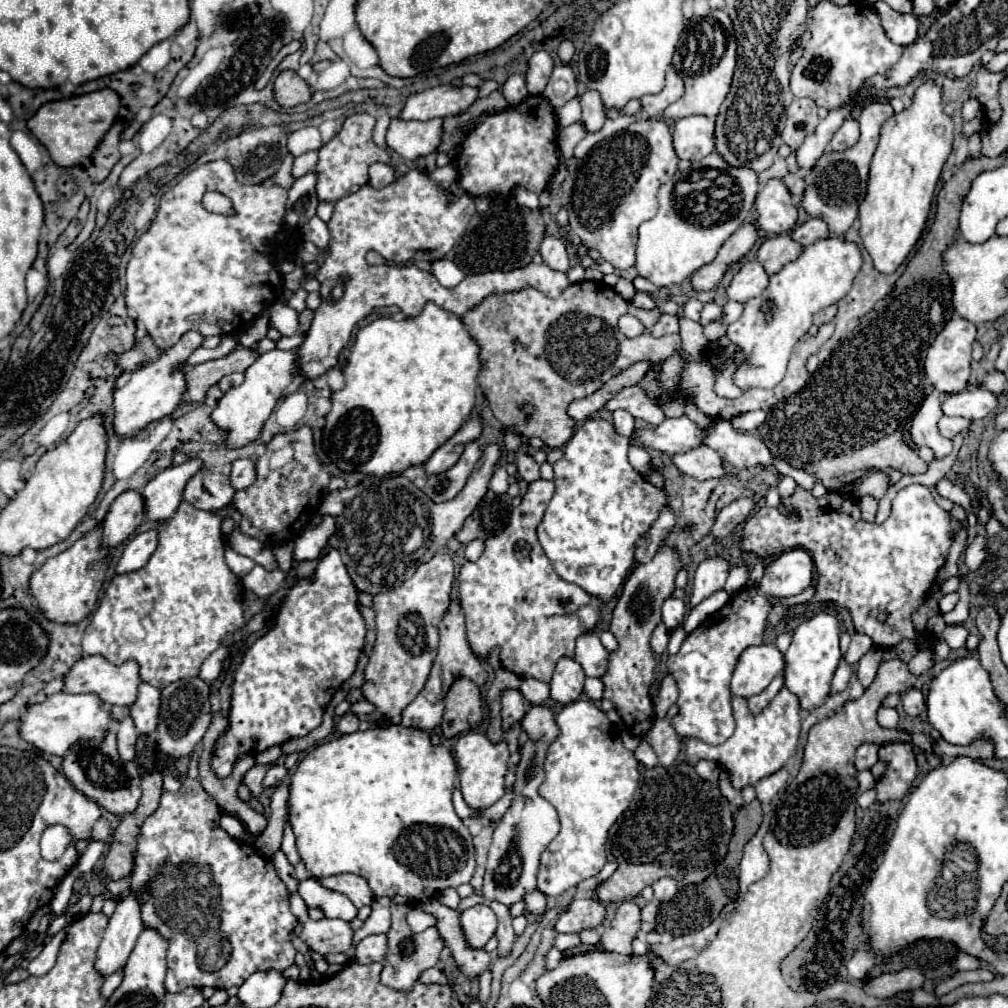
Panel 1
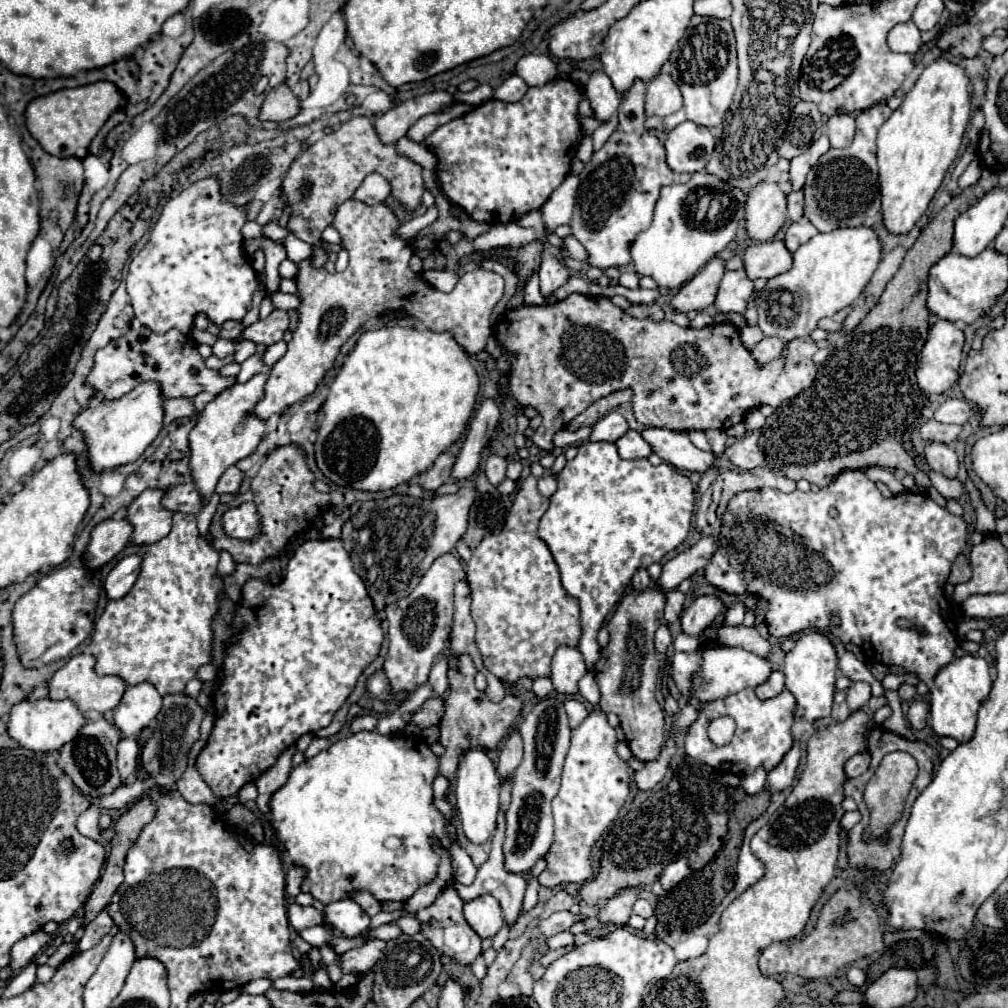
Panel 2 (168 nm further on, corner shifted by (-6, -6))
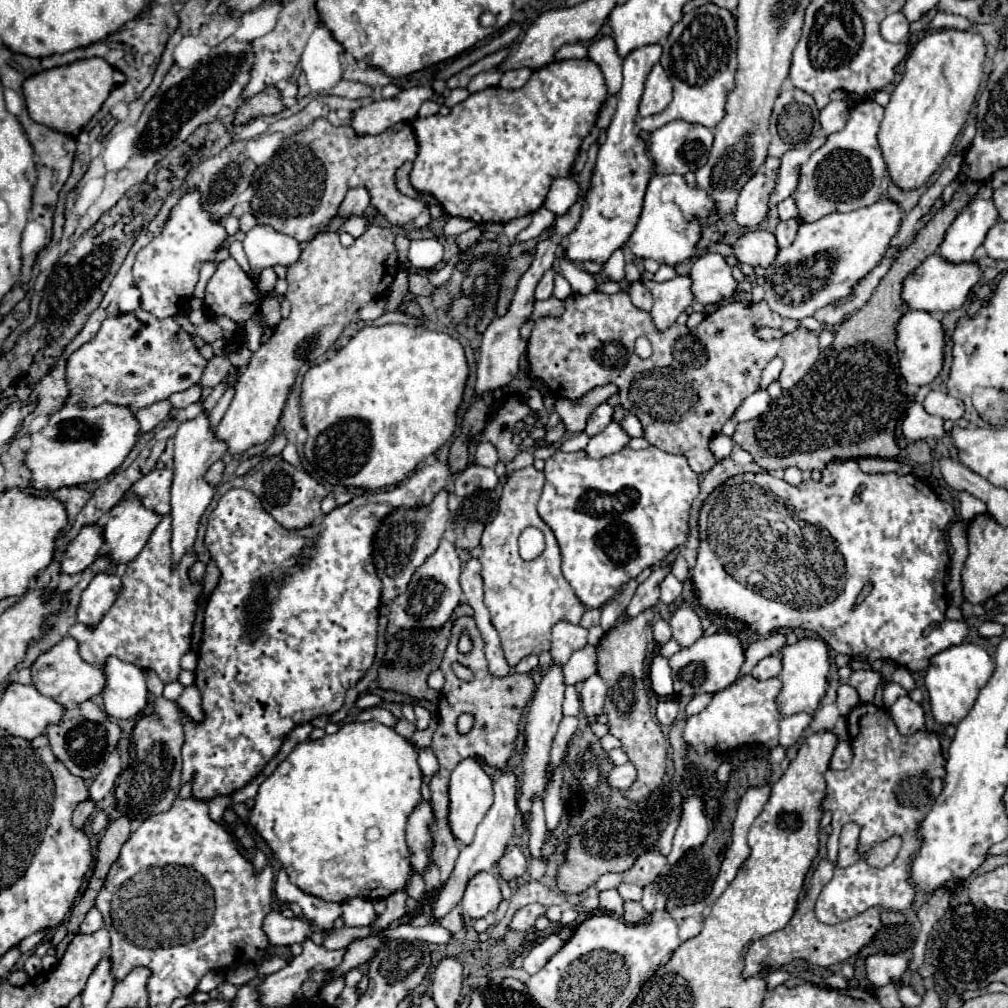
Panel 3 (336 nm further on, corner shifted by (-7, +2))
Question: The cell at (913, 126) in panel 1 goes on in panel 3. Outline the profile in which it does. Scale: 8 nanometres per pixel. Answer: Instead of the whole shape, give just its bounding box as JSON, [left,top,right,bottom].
[879,28,985,190]

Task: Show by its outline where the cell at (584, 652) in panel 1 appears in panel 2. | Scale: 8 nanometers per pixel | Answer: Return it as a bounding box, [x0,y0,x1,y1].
[538,442,694,672]

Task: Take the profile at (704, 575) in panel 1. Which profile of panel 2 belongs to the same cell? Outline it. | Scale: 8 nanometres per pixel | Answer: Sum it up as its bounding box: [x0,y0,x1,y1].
[680,594,722,634]

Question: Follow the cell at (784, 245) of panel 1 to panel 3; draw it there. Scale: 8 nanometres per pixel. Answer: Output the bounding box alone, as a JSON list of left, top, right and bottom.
[731,230,777,268]

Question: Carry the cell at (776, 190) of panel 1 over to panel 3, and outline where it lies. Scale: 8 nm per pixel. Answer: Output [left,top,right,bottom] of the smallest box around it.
[735,172,775,228]

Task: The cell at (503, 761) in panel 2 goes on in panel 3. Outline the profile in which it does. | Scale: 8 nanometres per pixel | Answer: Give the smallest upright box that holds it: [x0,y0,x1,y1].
[433,770,519,924]

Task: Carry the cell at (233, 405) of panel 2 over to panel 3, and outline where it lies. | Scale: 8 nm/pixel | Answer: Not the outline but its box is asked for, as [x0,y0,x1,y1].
[171,412,225,566]

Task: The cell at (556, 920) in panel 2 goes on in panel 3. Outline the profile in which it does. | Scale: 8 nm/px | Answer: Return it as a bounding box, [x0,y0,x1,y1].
[509,904,545,932]

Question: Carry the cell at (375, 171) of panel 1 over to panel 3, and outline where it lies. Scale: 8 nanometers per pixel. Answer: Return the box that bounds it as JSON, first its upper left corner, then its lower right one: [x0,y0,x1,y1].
[339,188,369,218]

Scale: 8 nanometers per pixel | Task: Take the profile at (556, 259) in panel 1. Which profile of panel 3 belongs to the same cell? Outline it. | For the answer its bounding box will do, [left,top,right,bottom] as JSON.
[535,270,555,300]

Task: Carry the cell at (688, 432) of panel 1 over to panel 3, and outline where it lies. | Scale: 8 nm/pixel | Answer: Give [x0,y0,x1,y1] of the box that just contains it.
[585,422,629,458]

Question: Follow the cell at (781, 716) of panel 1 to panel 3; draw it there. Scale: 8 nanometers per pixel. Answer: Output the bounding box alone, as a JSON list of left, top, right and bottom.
[685,674,781,752]

